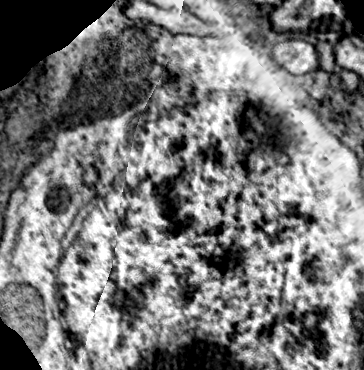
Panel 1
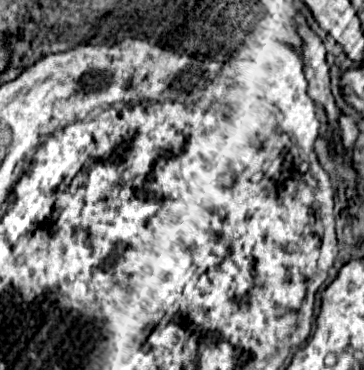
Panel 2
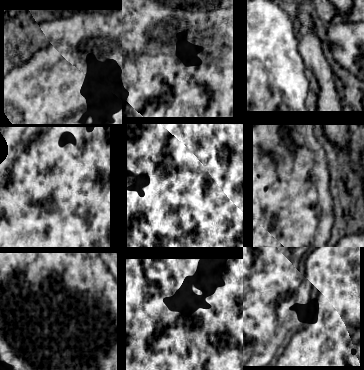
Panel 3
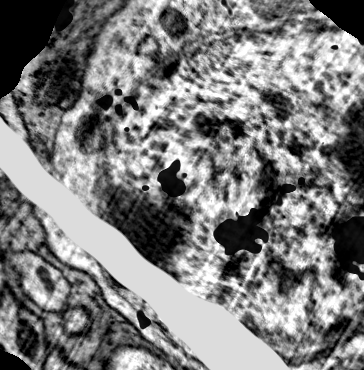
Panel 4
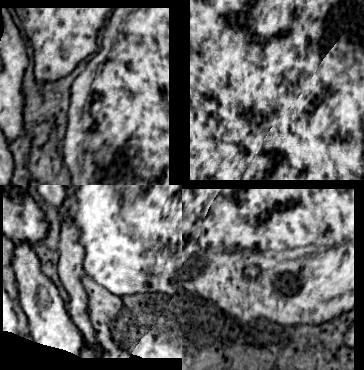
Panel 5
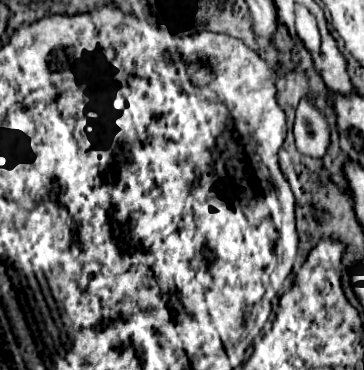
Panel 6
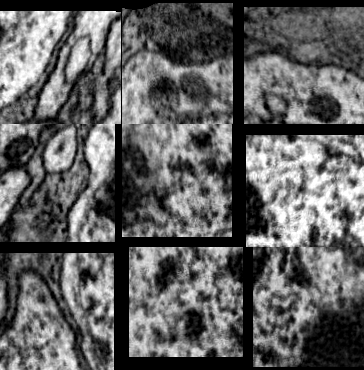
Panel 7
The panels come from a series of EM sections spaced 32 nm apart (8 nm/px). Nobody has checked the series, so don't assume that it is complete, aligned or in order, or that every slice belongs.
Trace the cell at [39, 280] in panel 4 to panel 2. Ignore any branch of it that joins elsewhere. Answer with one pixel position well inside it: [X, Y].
[350, 129]

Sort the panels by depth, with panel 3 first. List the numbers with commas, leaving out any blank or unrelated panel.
3, 2, 5, 1, 7, 6, 4

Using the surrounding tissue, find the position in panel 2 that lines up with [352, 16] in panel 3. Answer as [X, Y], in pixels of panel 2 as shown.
[361, 59]

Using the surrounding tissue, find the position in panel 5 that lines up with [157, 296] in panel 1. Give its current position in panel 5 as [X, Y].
[340, 119]

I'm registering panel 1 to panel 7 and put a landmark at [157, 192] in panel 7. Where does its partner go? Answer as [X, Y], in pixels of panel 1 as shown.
[244, 154]

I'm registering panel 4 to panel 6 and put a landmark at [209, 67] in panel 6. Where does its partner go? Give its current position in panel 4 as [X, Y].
[86, 139]

